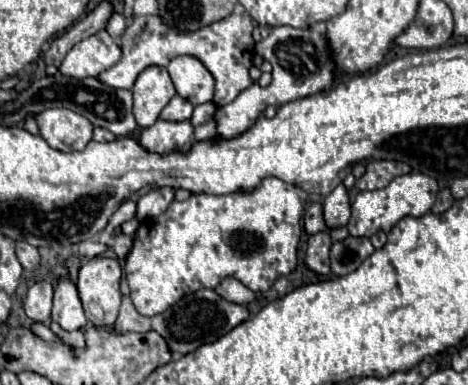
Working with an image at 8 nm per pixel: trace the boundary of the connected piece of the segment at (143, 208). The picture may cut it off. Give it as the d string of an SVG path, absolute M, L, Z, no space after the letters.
M169 186L149 190L137 202L137 220L155 218L155 216L163 214L167 210L167 206L173 202L173 198L175 198L175 190Z

